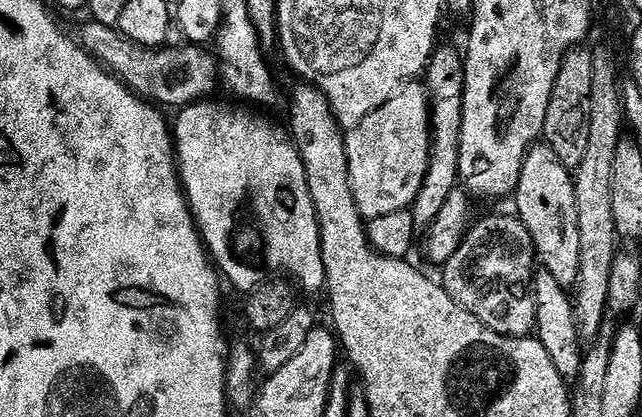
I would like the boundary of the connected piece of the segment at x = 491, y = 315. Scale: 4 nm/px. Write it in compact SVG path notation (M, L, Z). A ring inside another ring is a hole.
M515 215L477 219L464 235L459 250L442 265L442 283L462 310L474 314L482 326L503 336L528 338L536 331L532 278L537 267L536 248L526 226ZM484 268L496 268L484 280Z

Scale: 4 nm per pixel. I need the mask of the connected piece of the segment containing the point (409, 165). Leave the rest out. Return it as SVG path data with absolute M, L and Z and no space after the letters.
M409 82L378 110L366 114L358 126L347 129L344 145L350 172L350 190L365 221L411 209L426 178L432 126L425 85Z

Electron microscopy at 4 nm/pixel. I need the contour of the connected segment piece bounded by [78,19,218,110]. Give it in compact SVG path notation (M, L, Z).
M89 19L87 23L80 28L79 47L86 49L109 76L115 76L135 96L141 96L143 100L160 106L169 104L173 110L179 110L211 97L216 84L218 88L218 72L214 67L213 57L208 57L203 47L183 46L184 48L176 48L173 52L168 46L149 50L123 36L119 27L111 28L94 19Z

